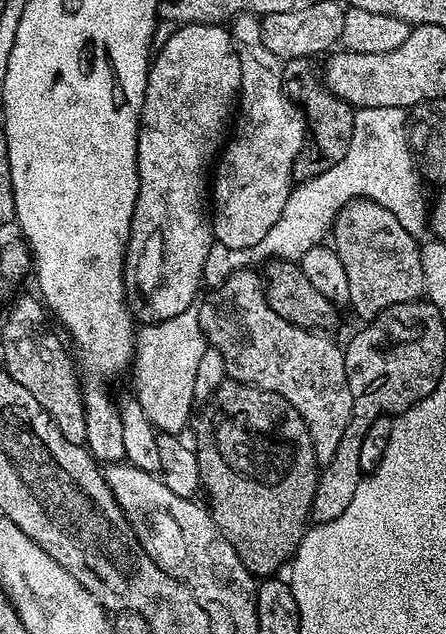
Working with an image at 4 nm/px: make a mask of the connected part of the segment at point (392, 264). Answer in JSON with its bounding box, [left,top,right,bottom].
[332,199,426,322]

